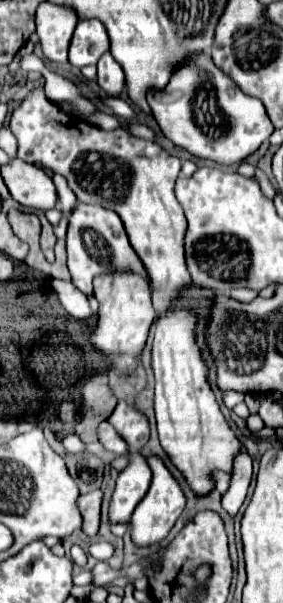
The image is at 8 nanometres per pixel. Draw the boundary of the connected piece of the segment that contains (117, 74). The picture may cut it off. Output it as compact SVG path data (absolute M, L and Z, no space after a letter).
M104 53L104 57L98 61L98 85L110 95L118 95L124 87L124 71L114 61L112 53Z

